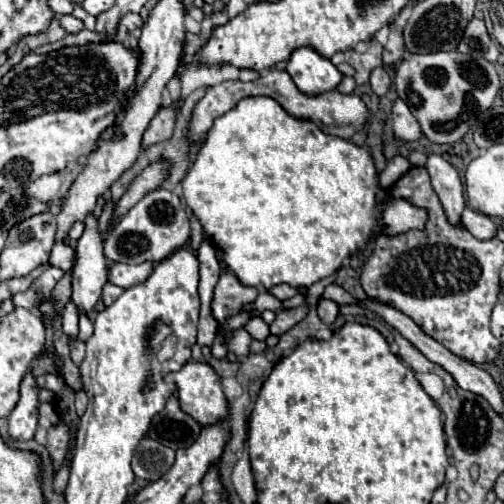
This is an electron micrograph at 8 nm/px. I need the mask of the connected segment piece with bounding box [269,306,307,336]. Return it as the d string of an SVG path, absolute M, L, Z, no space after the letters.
M299 306L299 308L293 308L293 310L283 310L283 312L277 312L277 318L269 324L269 330L271 334L275 336L281 336L283 332L287 332L289 328L293 328L299 320L303 320L307 314L307 306Z

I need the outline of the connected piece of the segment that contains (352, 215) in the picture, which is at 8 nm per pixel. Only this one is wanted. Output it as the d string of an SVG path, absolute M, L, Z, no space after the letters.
M269 96L243 98L233 110L215 118L215 122L213 122L211 130L207 132L207 138L197 154L195 164L191 166L191 170L187 172L187 176L183 178L181 184L183 184L183 198L185 198L187 206L199 218L207 238L219 248L227 268L239 278L239 282L243 286L255 286L255 288L271 288L271 286L283 284L283 282L293 288L309 288L311 284L319 282L321 278L331 276L343 264L343 260L347 256L355 256L355 254L363 252L367 248L367 242L371 238L375 238L375 234L379 234L379 230L387 230L387 234L405 234L407 230L413 230L413 228L423 230L423 226L427 222L427 210L423 210L419 206L411 206L411 202L407 202L405 198L387 198L387 190L381 190L381 186L379 186L375 162L363 146L357 146L351 140L345 140L345 138L339 138L333 134L325 134L311 120L295 118L295 116L287 114L281 108L281 104Z

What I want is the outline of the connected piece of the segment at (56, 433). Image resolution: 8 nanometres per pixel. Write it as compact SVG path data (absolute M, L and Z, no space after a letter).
M59 424L47 432L47 448L53 458L55 468L59 468L63 462L63 456L67 452L67 442L69 442L69 430L63 424Z

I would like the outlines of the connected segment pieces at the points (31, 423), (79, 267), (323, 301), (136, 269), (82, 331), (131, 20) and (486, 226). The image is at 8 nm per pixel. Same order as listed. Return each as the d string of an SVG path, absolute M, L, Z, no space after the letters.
M29 370L19 388L19 402L9 414L9 434L17 440L29 440L39 420L39 386L37 376Z
M89 214L85 218L83 236L77 242L77 260L71 268L71 302L79 314L89 314L101 298L101 290L107 284L107 258L103 256L103 234L99 232L99 220Z
M319 298L319 302L317 302L317 314L319 314L319 318L325 324L331 324L337 318L337 314L339 314L339 306L335 302L327 300L327 298Z
M143 262L143 264L113 264L109 270L109 282L121 288L131 288L147 280L147 276L153 272L153 262Z
M81 316L79 318L79 340L87 342L91 338L91 334L93 334L93 324L91 324L89 316Z
M127 12L127 14L121 18L121 24L123 24L123 26L127 26L127 30L129 30L129 32L135 32L135 30L139 30L139 28L143 26L143 20L141 20L141 16L139 16L139 14Z
M471 208L463 210L461 222L479 240L491 240L497 234L497 230L499 230L489 216L485 216L485 214L477 212L477 210L471 210Z

